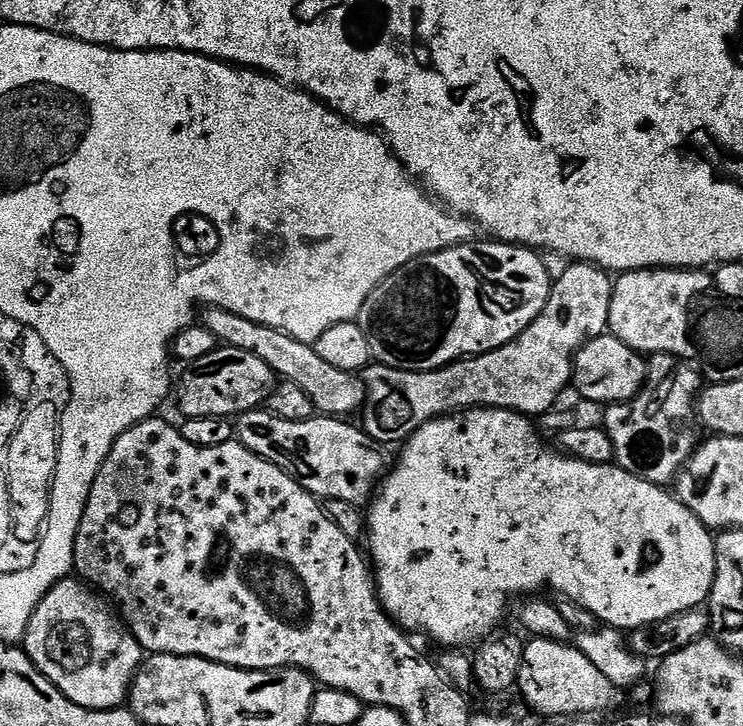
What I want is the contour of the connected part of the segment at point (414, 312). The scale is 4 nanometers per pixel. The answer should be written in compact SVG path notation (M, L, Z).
M484 238L481 244L476 243L455 244L453 248L443 248L437 252L414 258L409 264L387 276L372 291L370 298L366 298L366 302L362 306L358 323L362 334L366 334L366 342L370 342L373 361L407 372L438 370L445 368L448 364L453 364L456 360L466 360L469 356L481 356L490 350L498 350L498 346L506 346L506 342L518 338L518 334L522 334L522 330L526 330L526 326L530 326L530 322L534 322L534 318L538 318L538 314L546 306L548 299L552 297L552 285L554 283L544 265L543 255L530 248L521 248L518 244L502 244L491 238Z

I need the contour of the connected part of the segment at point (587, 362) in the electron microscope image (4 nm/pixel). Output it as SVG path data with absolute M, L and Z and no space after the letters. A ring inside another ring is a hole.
M605 334L588 341L576 353L576 363L572 365L572 379L574 388L580 391L584 400L593 400L596 404L604 404L603 406L624 404L640 393L648 379L648 366L641 353L626 346L626 342Z

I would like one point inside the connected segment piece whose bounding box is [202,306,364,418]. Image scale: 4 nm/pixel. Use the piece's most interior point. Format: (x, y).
(336, 393)

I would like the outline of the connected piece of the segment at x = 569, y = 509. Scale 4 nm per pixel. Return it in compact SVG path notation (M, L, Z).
M471 408L426 422L426 426L418 429L399 449L400 457L381 479L366 508L366 552L374 569L380 603L401 628L409 633L425 632L434 643L445 644L445 649L464 650L467 644L479 645L501 627L500 619L504 616L508 596L528 598L543 593L540 592L543 588L572 599L596 615L601 625L619 630L646 628L674 614L699 608L707 601L716 573L716 541L709 528L682 501L677 500L667 487L642 482L642 478L634 478L634 474L617 468L615 463L591 464L560 450L551 452L544 448L540 438L537 425L521 412L505 408Z

